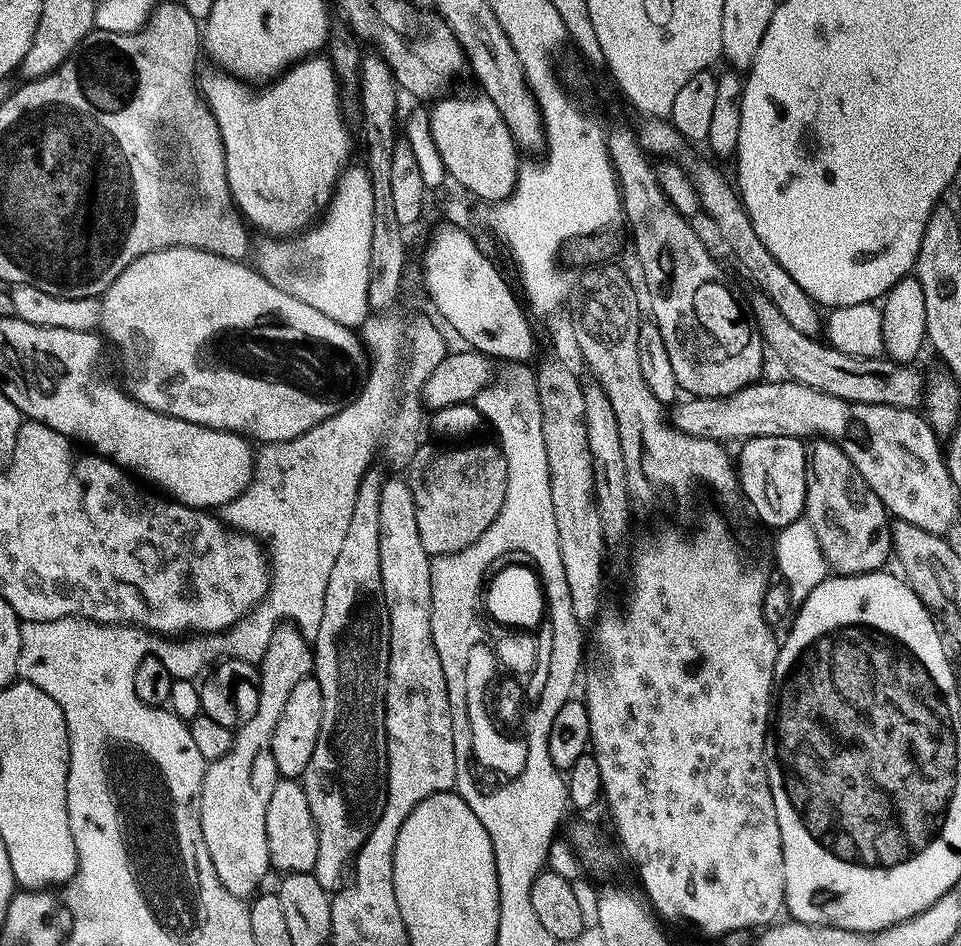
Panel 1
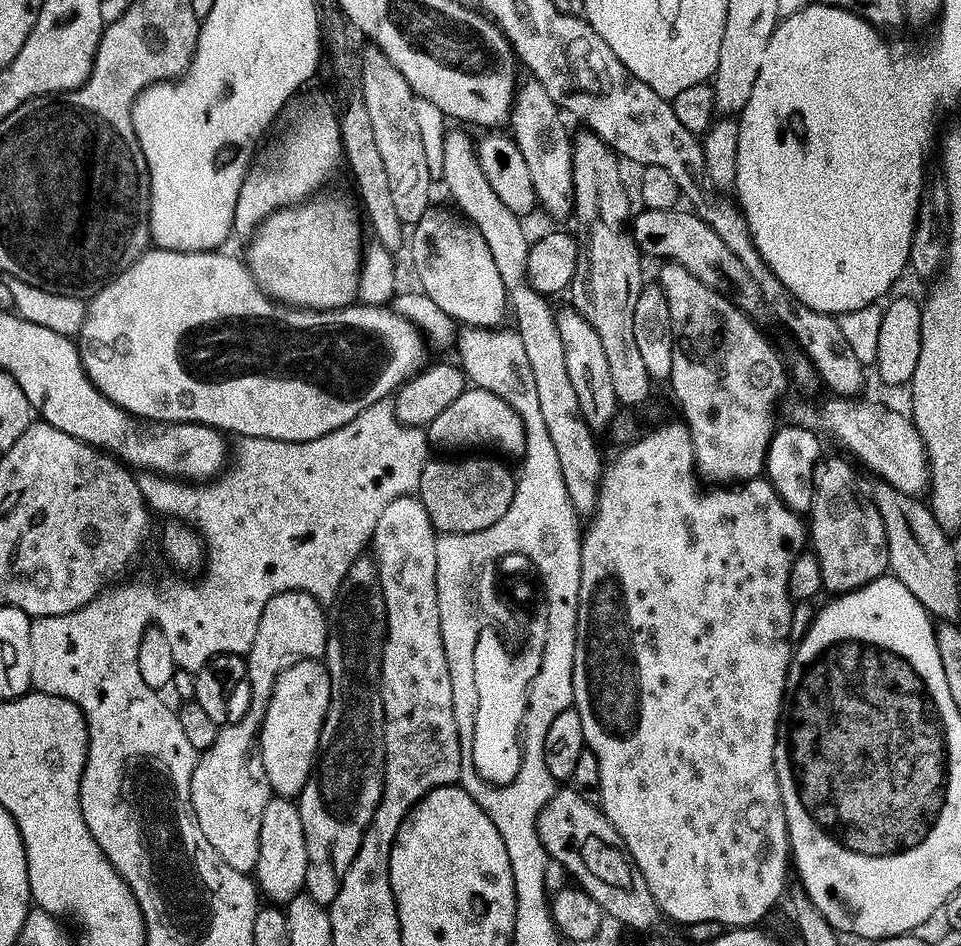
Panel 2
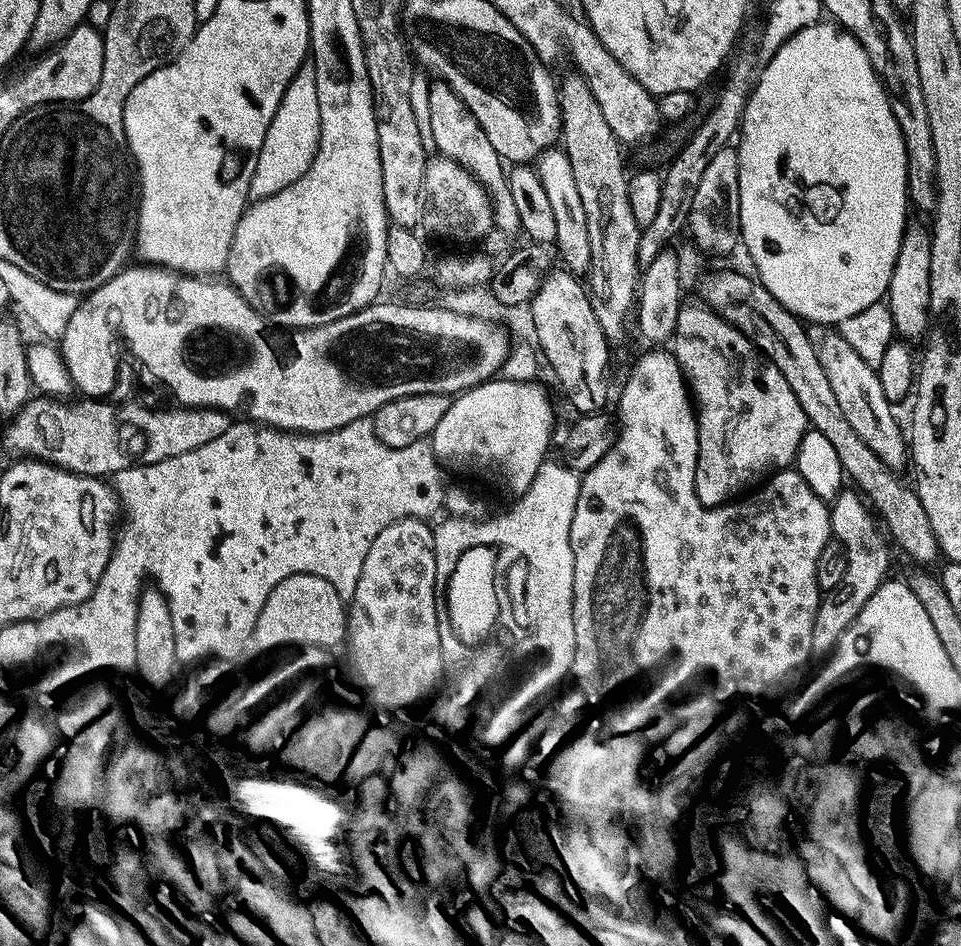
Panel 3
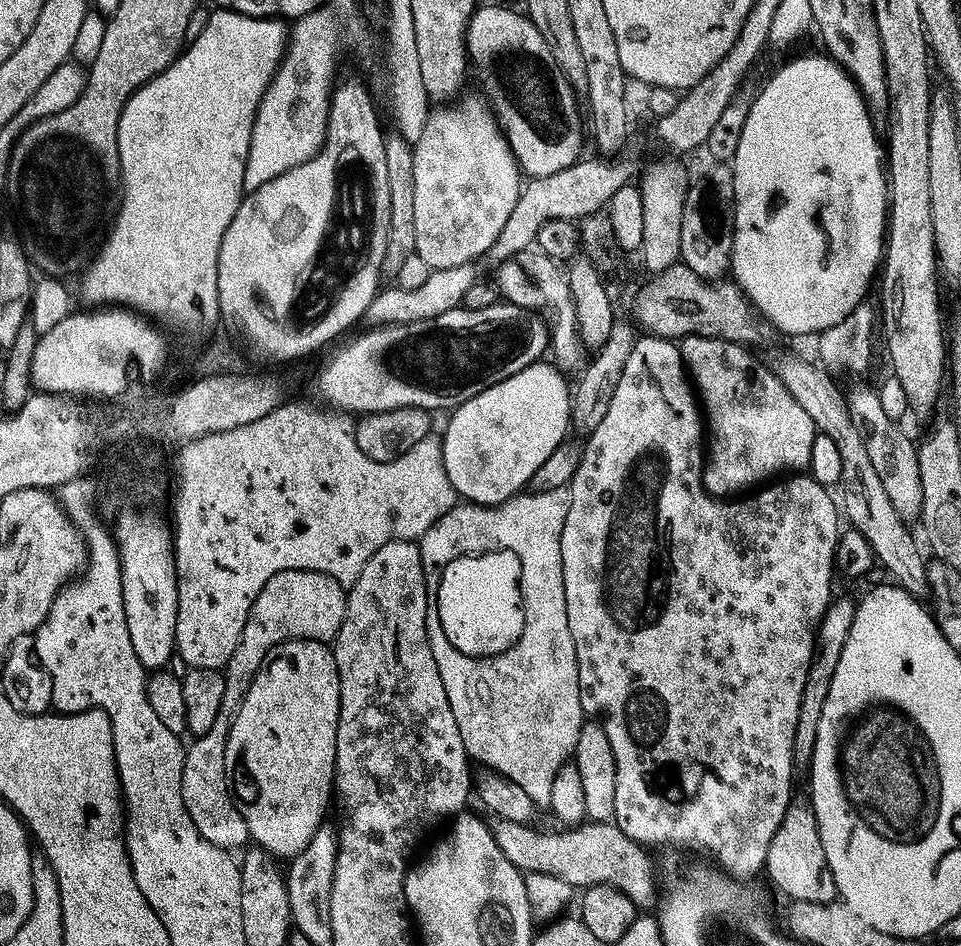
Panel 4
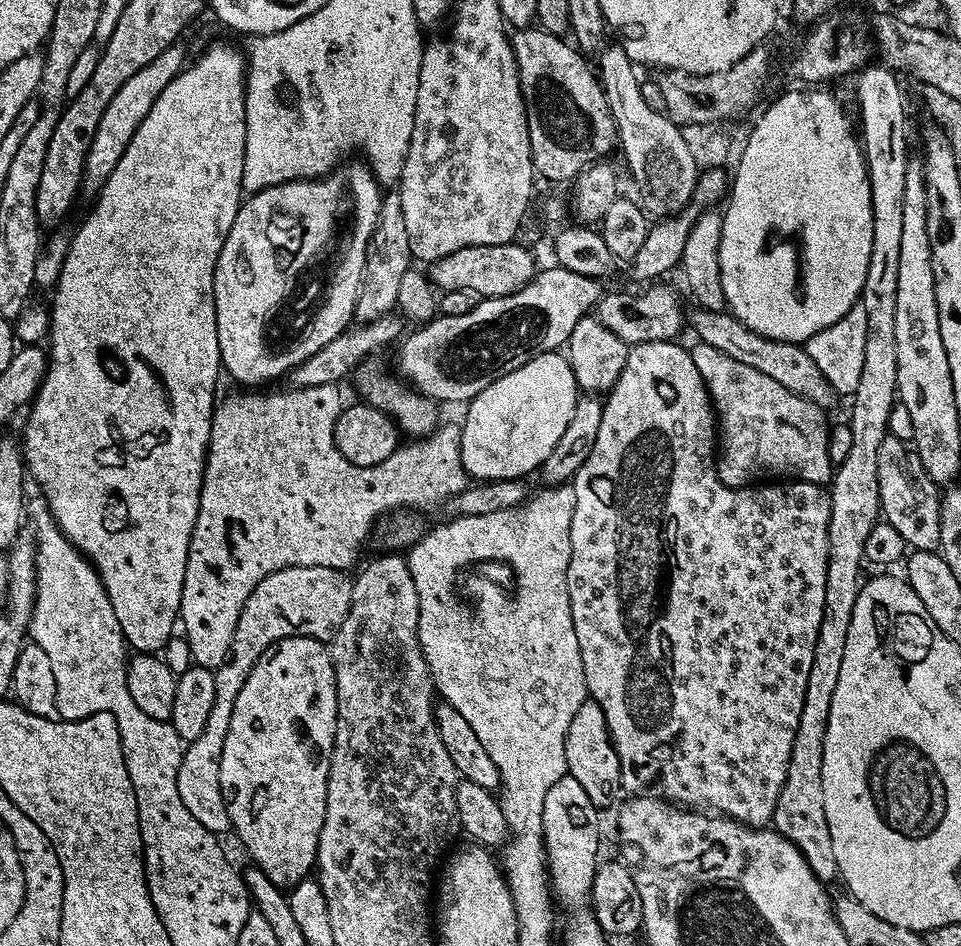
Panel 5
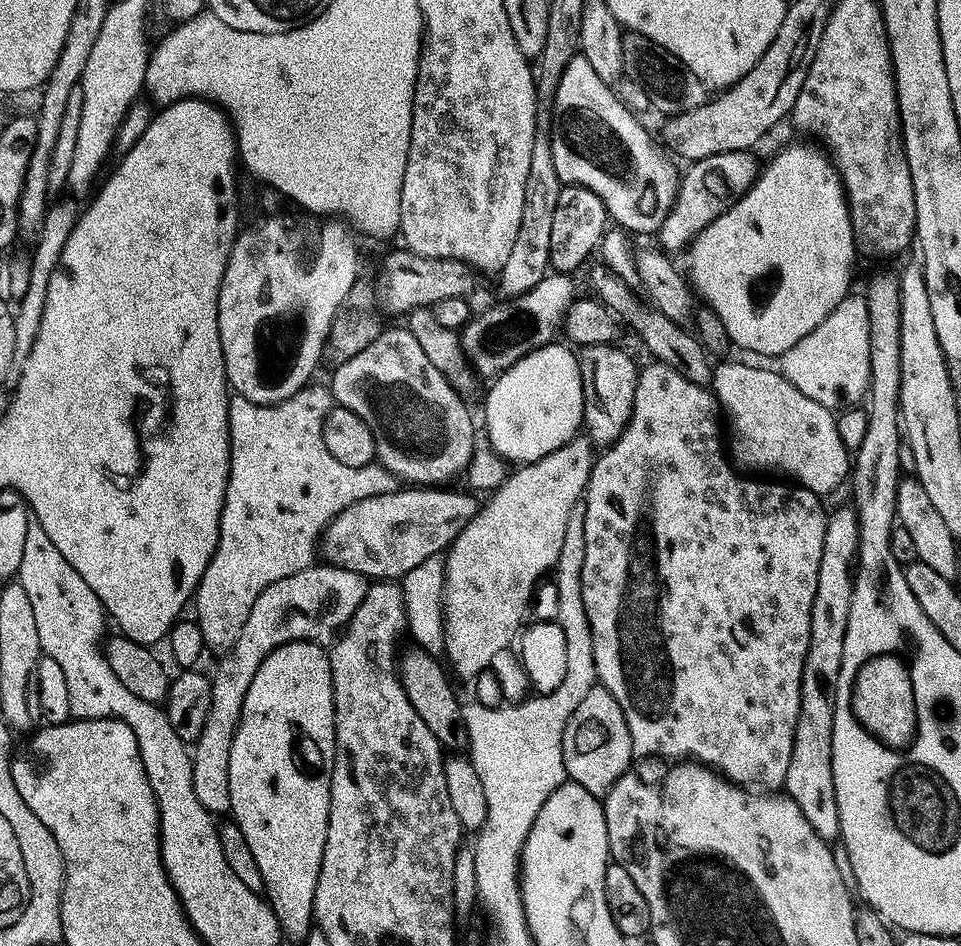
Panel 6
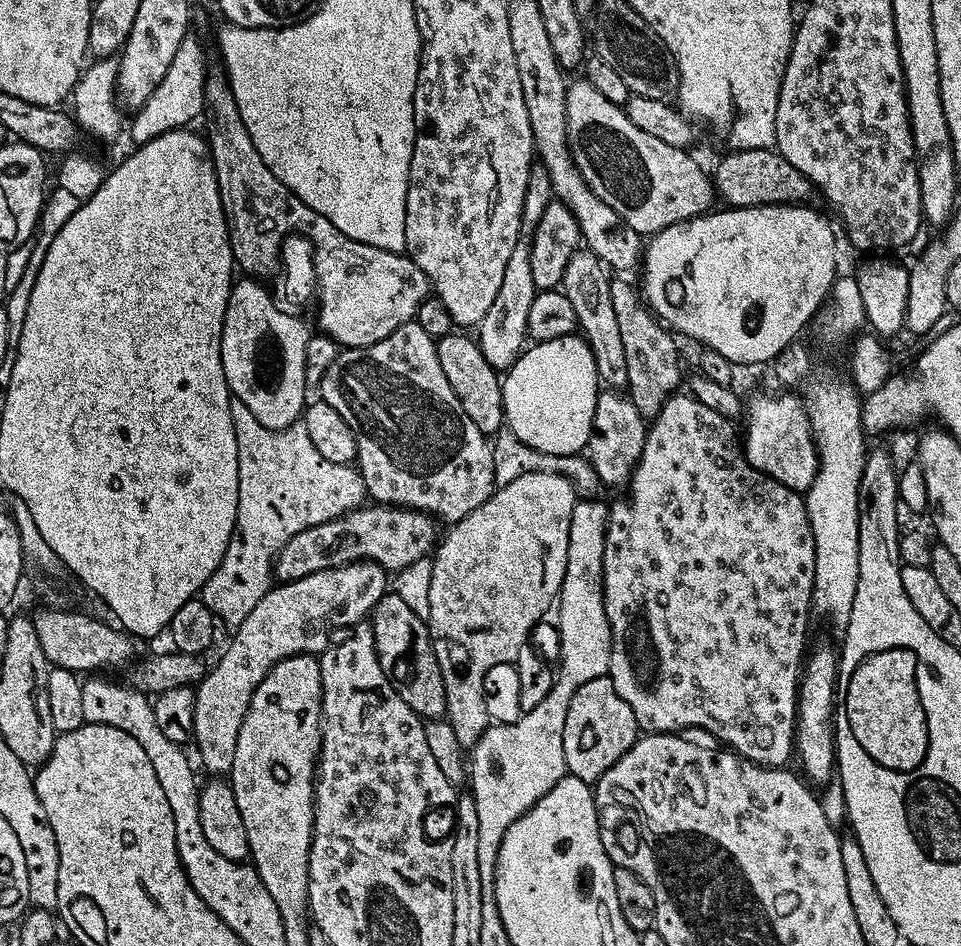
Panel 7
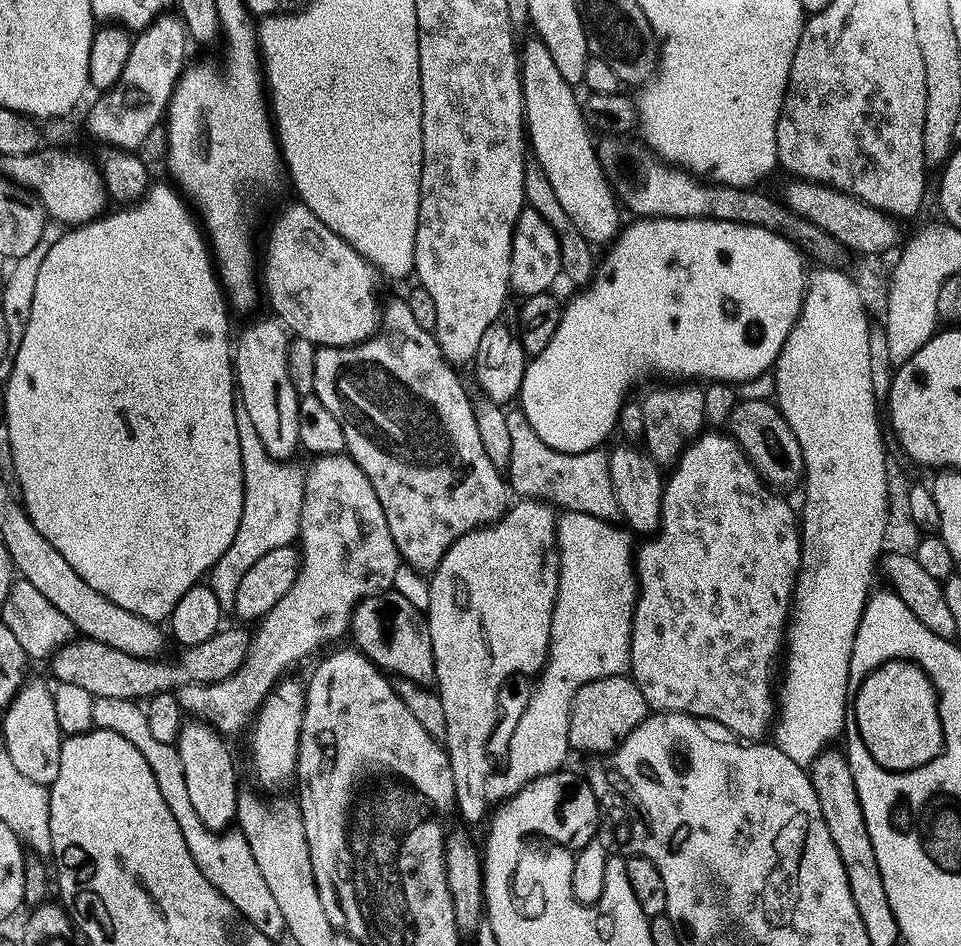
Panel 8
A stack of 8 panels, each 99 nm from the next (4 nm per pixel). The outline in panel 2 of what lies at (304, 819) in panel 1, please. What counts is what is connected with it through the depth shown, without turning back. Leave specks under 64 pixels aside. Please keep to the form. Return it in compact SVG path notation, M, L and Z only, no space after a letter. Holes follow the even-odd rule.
M273 795L268 805L258 812L260 833L258 834L258 858L254 869L255 886L269 896L276 906L286 906L295 896L304 892L306 882L306 838L302 830L300 809L291 799Z

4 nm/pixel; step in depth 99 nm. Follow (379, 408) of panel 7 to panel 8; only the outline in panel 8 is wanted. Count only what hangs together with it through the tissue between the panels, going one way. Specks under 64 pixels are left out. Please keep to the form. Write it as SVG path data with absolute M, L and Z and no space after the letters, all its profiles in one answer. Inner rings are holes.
M407 299L392 300L383 305L380 313L380 326L376 333L365 340L363 344L352 344L349 348L321 348L317 347L314 358L314 394L340 420L344 431L344 446L347 455L370 478L370 486L374 486L374 494L378 494L378 502L382 502L382 511L386 513L386 526L390 526L390 534L394 538L394 546L400 552L400 559L407 567L421 574L431 573L434 565L446 554L446 550L458 538L466 533L473 532L475 528L484 528L495 523L510 507L510 488L502 472L495 468L485 453L481 439L478 436L478 422L473 401L468 401L468 392L460 381L460 376L455 367L448 363L442 354L435 335L422 330L410 314Z

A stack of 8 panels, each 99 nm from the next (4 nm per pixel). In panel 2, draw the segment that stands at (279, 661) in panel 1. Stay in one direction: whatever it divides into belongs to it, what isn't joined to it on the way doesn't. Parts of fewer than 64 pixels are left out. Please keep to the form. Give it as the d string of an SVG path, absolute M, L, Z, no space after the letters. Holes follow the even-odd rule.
M283 592L278 594L266 604L266 610L262 612L262 618L258 622L258 634L254 634L252 649L246 655L246 684L252 687L252 705L248 712L240 717L229 719L217 731L214 742L208 749L201 751L196 758L196 765L190 778L190 798L193 802L193 810L198 820L198 826L209 846L217 851L222 861L234 870L243 873L251 873L256 867L258 858L258 834L260 822L258 819L258 803L256 804L256 776L252 773L252 764L248 759L253 759L254 745L257 743L260 727L266 714L268 699L272 693L272 681L276 679L278 663L283 656L288 658L320 658L328 649L329 617L326 615L325 605L308 592Z

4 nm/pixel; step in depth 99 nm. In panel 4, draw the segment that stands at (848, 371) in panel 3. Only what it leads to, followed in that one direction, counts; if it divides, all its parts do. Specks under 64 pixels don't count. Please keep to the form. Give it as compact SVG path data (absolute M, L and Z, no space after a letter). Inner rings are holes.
M868 384L847 385L846 395L850 414L864 436L866 454L870 454L870 463L878 473L878 478L882 481L882 487L886 489L890 502L894 502L894 510L898 510L898 514L905 522L915 521L919 517L924 501L917 445L914 440L912 444L911 438L900 429L901 425L891 420L882 410L882 403L879 401L879 394L875 387L871 388Z

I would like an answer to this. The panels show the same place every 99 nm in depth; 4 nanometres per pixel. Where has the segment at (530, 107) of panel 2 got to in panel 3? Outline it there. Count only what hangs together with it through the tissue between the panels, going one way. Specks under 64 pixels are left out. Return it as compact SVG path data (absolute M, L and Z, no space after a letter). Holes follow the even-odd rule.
M553 146L537 156L534 167L554 213L554 246L557 257L559 259L562 257L563 267L572 275L585 275L590 266L590 236L587 229L586 210L583 209L578 186L575 185L570 160L561 147Z

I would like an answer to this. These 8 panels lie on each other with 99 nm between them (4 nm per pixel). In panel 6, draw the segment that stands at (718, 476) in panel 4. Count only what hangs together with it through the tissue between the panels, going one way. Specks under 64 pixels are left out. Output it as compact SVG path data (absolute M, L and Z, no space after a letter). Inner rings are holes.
M736 358L717 363L712 370L711 391L714 393L719 411L726 417L726 424L732 427L736 441L730 448L730 456L741 469L752 474L781 472L781 477L791 478L799 487L808 488L821 498L847 481L850 476L850 451L839 438L837 417L833 409L820 405L796 389L779 371L755 368L752 364L739 364Z

